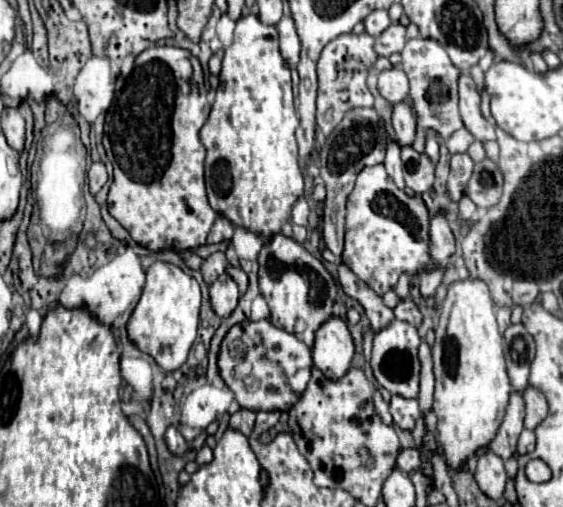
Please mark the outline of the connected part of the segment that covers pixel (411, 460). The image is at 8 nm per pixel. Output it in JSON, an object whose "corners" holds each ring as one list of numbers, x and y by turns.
{"corners":[[401,449,399,455,397,455,397,467,405,473,413,473,417,471,421,465,421,459,419,459,419,451,417,449]]}

